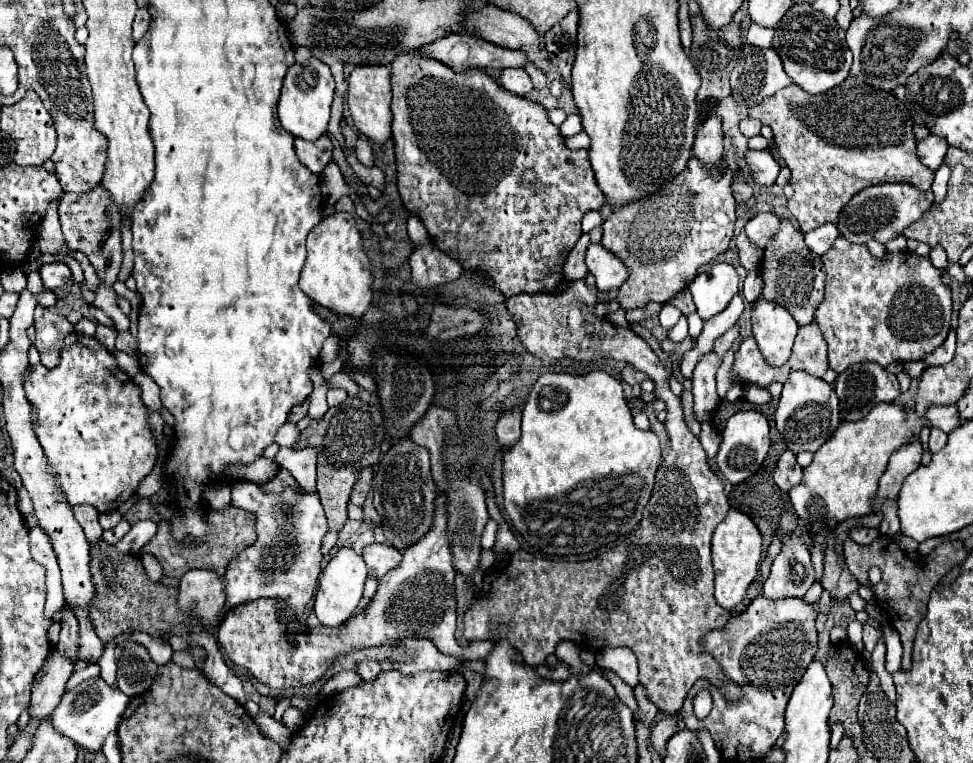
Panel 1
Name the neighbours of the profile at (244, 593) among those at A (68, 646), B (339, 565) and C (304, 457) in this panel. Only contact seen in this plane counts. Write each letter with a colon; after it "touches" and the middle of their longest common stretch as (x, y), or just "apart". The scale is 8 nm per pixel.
A: apart
B: touches (318, 582)
C: touches (305, 490)

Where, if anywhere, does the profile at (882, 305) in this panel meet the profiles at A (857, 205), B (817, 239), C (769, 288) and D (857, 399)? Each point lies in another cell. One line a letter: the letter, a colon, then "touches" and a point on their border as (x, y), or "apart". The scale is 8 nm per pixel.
A: touches (850, 240)
B: touches (830, 247)
C: touches (823, 288)
D: touches (860, 363)

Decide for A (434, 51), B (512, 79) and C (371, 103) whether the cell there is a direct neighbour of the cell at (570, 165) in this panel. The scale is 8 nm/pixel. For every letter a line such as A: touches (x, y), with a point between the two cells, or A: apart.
A: touches (448, 65)
B: touches (510, 91)
C: touches (391, 101)

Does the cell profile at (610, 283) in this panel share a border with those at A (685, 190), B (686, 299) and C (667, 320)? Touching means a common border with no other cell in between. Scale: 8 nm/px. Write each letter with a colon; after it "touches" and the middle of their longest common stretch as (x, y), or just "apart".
A: touches (619, 259)
B: apart
C: apart

